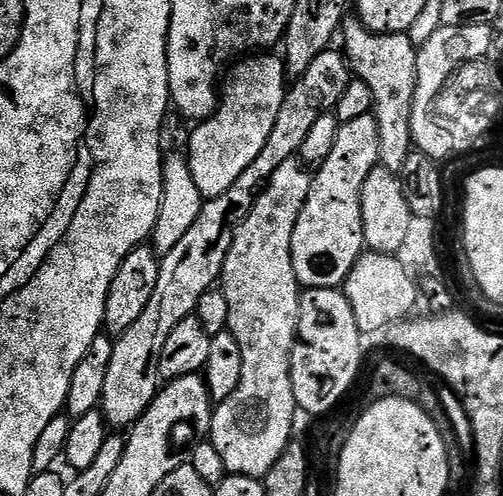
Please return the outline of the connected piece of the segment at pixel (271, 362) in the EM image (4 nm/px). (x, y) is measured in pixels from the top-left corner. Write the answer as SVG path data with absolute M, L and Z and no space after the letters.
M301 159L284 162L277 174L269 178L266 188L257 198L253 210L233 238L233 246L225 258L221 289L229 306L226 331L231 332L241 348L241 380L228 400L214 409L211 417L209 443L217 446L217 454L225 458L232 476L248 476L254 480L266 478L269 470L293 438L297 405L291 381L291 351L299 335L299 298L301 285L293 270L293 230L297 218L309 198L313 176Z

